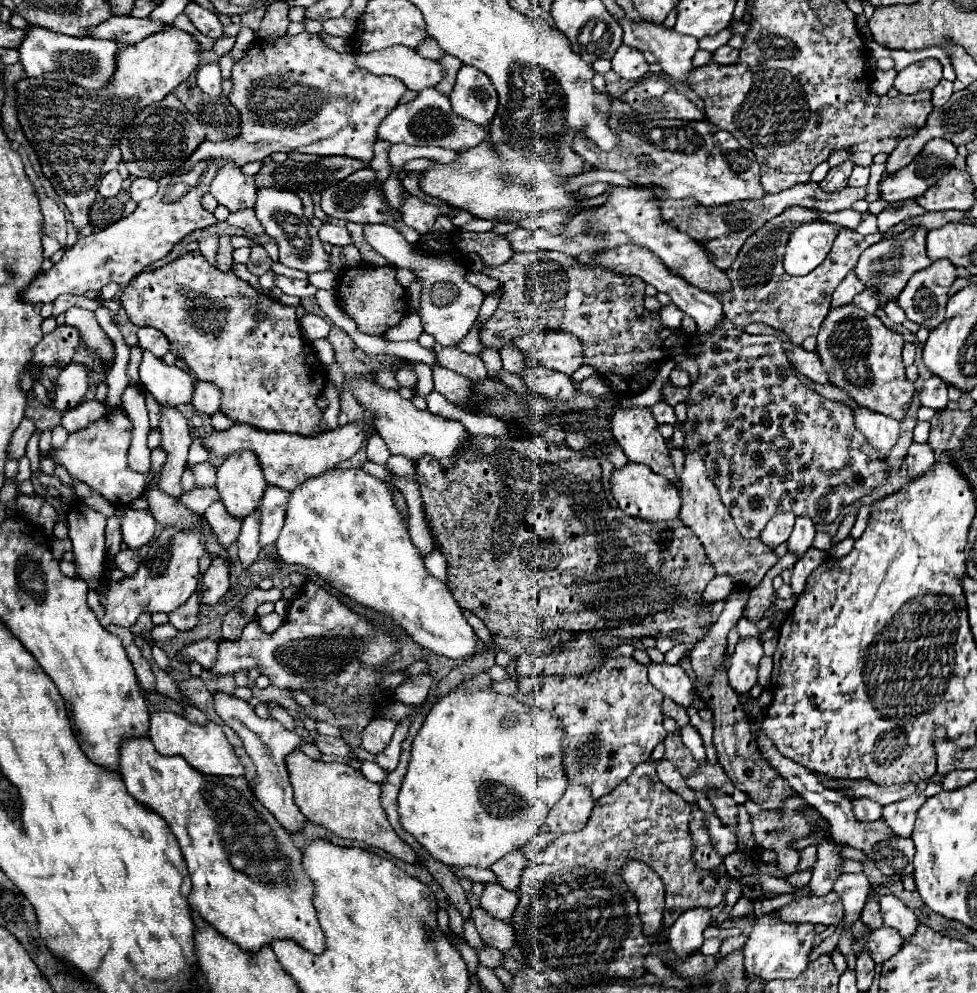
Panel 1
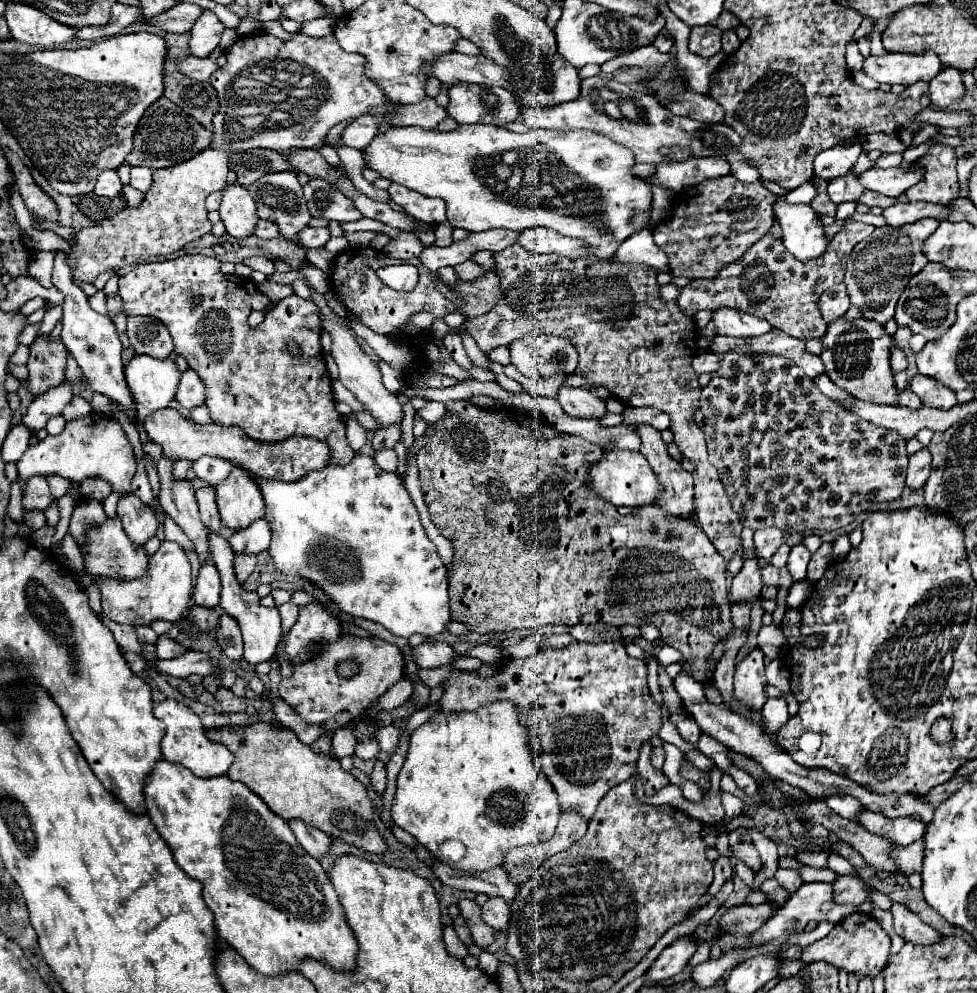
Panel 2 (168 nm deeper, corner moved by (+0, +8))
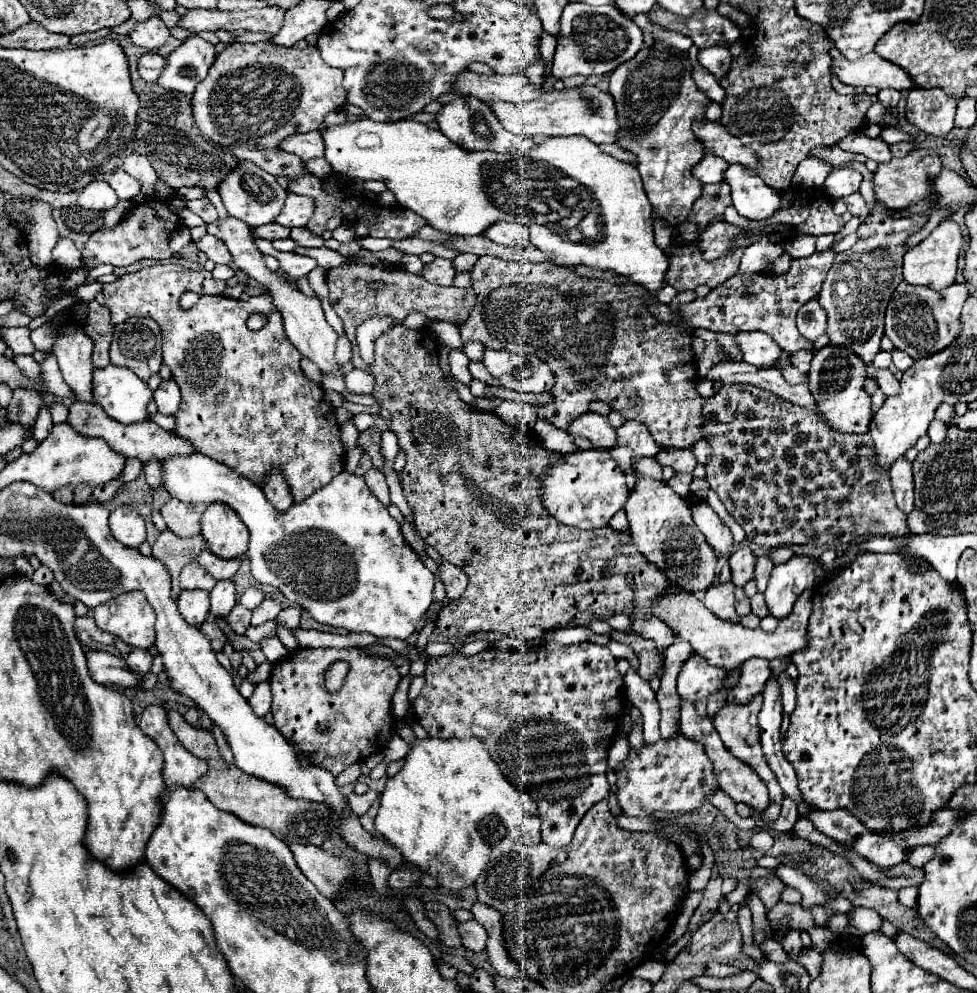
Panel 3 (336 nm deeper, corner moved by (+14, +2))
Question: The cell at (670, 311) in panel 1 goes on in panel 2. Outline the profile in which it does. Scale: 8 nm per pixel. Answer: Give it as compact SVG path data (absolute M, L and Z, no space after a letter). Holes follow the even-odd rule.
M853 222L851 226L841 228L829 242L823 256L801 262L793 256L787 256L787 250L781 246L779 240L773 240L773 234L767 232L759 242L747 248L747 254L719 270L719 274L711 280L691 280L677 298L677 306L687 316L695 316L699 310L717 310L717 308L735 308L741 312L749 312L757 318L767 320L773 328L783 330L789 336L799 340L807 338L821 338L827 330L827 322L819 314L819 298L821 294L833 286L835 282L843 282L845 262L855 248L857 242L867 238L875 226L867 226L861 222Z

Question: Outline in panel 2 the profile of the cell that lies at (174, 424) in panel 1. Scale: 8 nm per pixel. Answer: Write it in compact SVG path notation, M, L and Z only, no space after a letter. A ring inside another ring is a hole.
M161 458L157 464L159 478L161 478L161 492L159 492L161 508L183 528L183 532L195 544L199 560L211 562L209 548L207 548L209 528L199 518L195 488L187 480L173 478L173 466L175 462L171 462L169 458Z

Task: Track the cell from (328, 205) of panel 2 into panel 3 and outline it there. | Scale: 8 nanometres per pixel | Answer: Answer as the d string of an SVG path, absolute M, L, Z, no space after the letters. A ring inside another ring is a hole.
M287 194L285 200L285 208L281 210L281 214L277 216L277 224L281 226L305 226L309 222L309 218L313 216L313 208L315 202L309 196L299 196L299 194Z

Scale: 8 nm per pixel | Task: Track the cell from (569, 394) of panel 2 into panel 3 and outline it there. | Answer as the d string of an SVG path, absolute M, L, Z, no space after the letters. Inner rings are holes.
M595 412L583 414L577 420L573 420L567 428L569 434L581 434L585 438L591 440L593 448L613 448L613 440L617 440L617 436L613 436L615 428L609 424L609 420L605 416L599 416Z

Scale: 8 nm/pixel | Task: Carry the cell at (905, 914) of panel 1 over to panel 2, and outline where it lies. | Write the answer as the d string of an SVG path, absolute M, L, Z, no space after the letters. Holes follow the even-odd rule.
M893 902L891 914L893 914L893 928L903 940L921 944L921 946L929 946L939 940L939 932L935 928L927 926L925 922L921 922L921 918L917 914L911 914L911 910L907 910L907 906Z

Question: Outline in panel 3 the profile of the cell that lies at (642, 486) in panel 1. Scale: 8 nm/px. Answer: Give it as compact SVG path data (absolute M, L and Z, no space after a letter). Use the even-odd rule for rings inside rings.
M577 450L565 454L555 464L549 464L541 480L541 500L545 510L561 524L581 530L605 528L617 510L623 510L629 498L623 470L615 464L609 452L603 450Z

